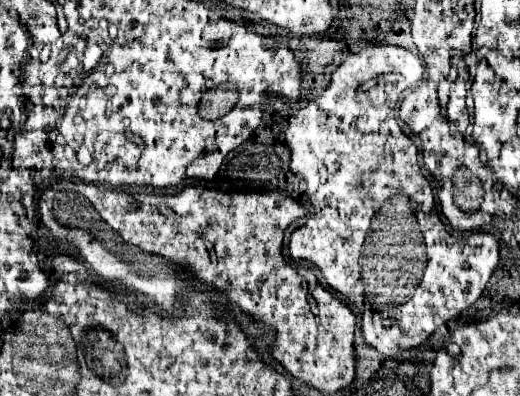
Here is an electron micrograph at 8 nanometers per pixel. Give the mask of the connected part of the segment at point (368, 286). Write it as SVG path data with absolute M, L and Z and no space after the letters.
M403 46L363 48L349 54L331 74L321 96L309 100L307 106L293 116L287 116L285 130L285 142L291 152L289 170L303 176L313 206L307 224L291 234L289 254L293 260L315 264L327 284L357 308L365 344L385 356L395 356L399 350L419 346L437 328L459 316L483 294L499 264L499 244L493 234L473 232L469 236L453 236L445 230L435 210L438 188L433 186L441 186L444 179L435 162L431 161L431 174L427 170L422 162L423 146L419 138L399 117L402 101L424 78L424 72L423 58Z

